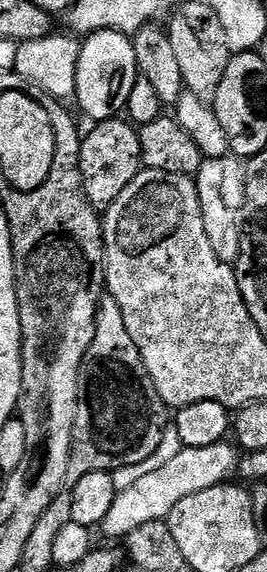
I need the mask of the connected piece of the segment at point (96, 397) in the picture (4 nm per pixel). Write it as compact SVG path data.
M107 293L102 294L97 305L95 337L87 349L85 360L81 362L77 380L79 397L73 426L73 448L69 454L70 468L83 475L96 471L112 473L127 465L139 465L139 461L147 461L147 457L151 457L151 453L159 449L159 441L163 441L163 433L167 426L167 408L155 393L155 389L147 382L145 366L139 357L139 351L135 349L135 343L127 333L127 325L123 325L122 310Z

